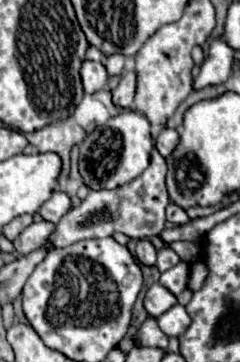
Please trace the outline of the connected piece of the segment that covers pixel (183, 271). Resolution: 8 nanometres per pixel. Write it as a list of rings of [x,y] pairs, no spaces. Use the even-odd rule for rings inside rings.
[[[180,262],[160,276],[160,284],[166,286],[174,294],[180,294],[182,290],[186,290],[188,280],[190,280],[190,264],[188,262]]]

